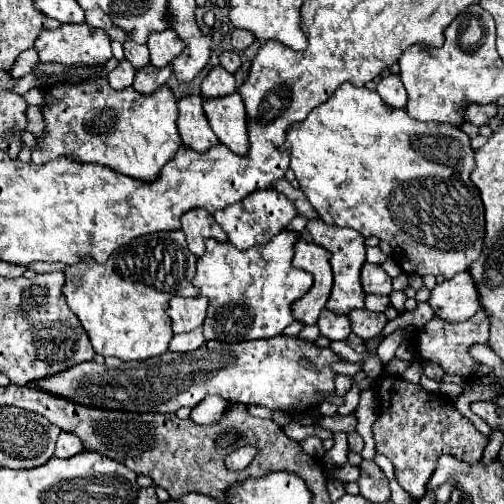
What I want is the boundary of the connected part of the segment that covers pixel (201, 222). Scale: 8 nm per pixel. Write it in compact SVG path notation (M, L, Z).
M190 209L182 215L182 231L186 233L188 249L200 257L204 253L204 239L212 237L218 241L226 241L226 233L214 221L214 217L206 209Z

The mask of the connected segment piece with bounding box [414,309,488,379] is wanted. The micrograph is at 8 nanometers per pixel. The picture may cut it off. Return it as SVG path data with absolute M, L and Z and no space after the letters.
M482 309L462 323L446 323L434 317L416 333L416 339L414 339L418 355L422 359L438 363L444 369L444 373L452 373L452 375L460 375L468 379L472 377L472 367L476 365L476 361L468 355L468 349L474 343L486 343L486 341L488 341L488 317Z

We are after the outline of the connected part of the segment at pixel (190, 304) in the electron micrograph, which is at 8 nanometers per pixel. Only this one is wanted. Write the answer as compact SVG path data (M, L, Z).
M174 297L170 301L170 309L166 311L168 317L172 319L174 335L192 331L194 327L200 327L206 317L206 307L208 307L206 297L194 297L194 299Z

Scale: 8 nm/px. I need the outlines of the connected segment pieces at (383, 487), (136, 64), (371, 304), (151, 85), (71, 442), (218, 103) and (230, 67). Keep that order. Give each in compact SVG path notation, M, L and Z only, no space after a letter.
M362 461L360 465L360 479L358 479L360 495L372 503L386 503L390 499L388 479L378 469L374 461Z
M126 41L124 43L124 53L126 53L126 59L132 63L132 67L136 71L150 63L150 53L148 53L146 45L140 45L140 43L134 43L134 41Z
M366 295L366 309L368 311L382 313L388 305L390 305L390 299L388 297L382 297L382 295Z
M148 65L146 69L142 69L142 71L136 73L136 79L134 79L132 87L138 93L142 93L142 95L150 95L150 93L158 91L160 87L164 87L166 81L170 79L170 75L172 75L170 65L164 67L164 69L154 69L152 65Z
M64 431L60 433L58 443L56 443L56 457L68 459L68 457L74 457L74 455L78 455L82 451L84 451L84 445L82 445L82 441L76 435L64 433Z
M232 93L224 99L208 99L204 101L204 111L218 139L230 151L236 151L236 155L246 157L250 139L246 135L246 109L242 97L238 93Z
M228 51L228 53L224 53L220 61L222 61L222 67L224 67L226 71L230 71L230 73L236 73L236 71L240 69L240 65L242 65L240 55L238 55L236 51Z

